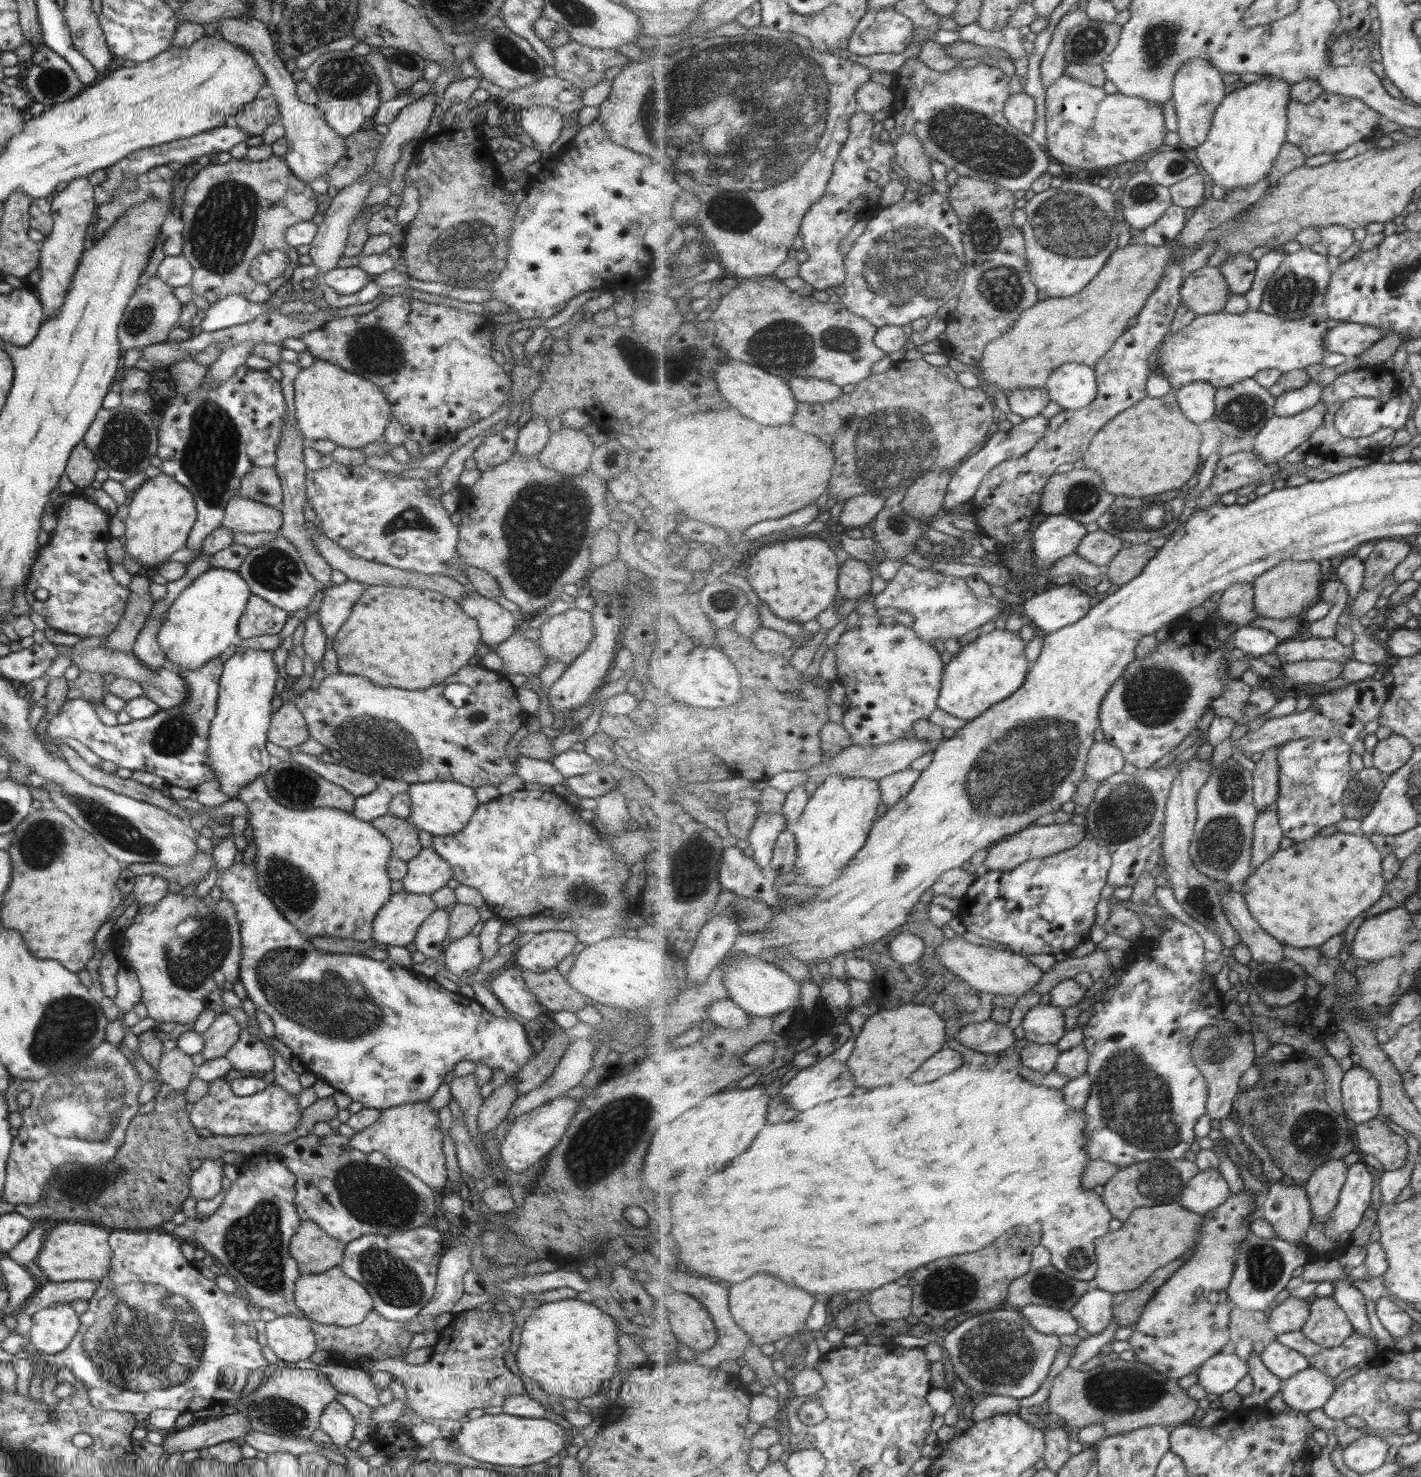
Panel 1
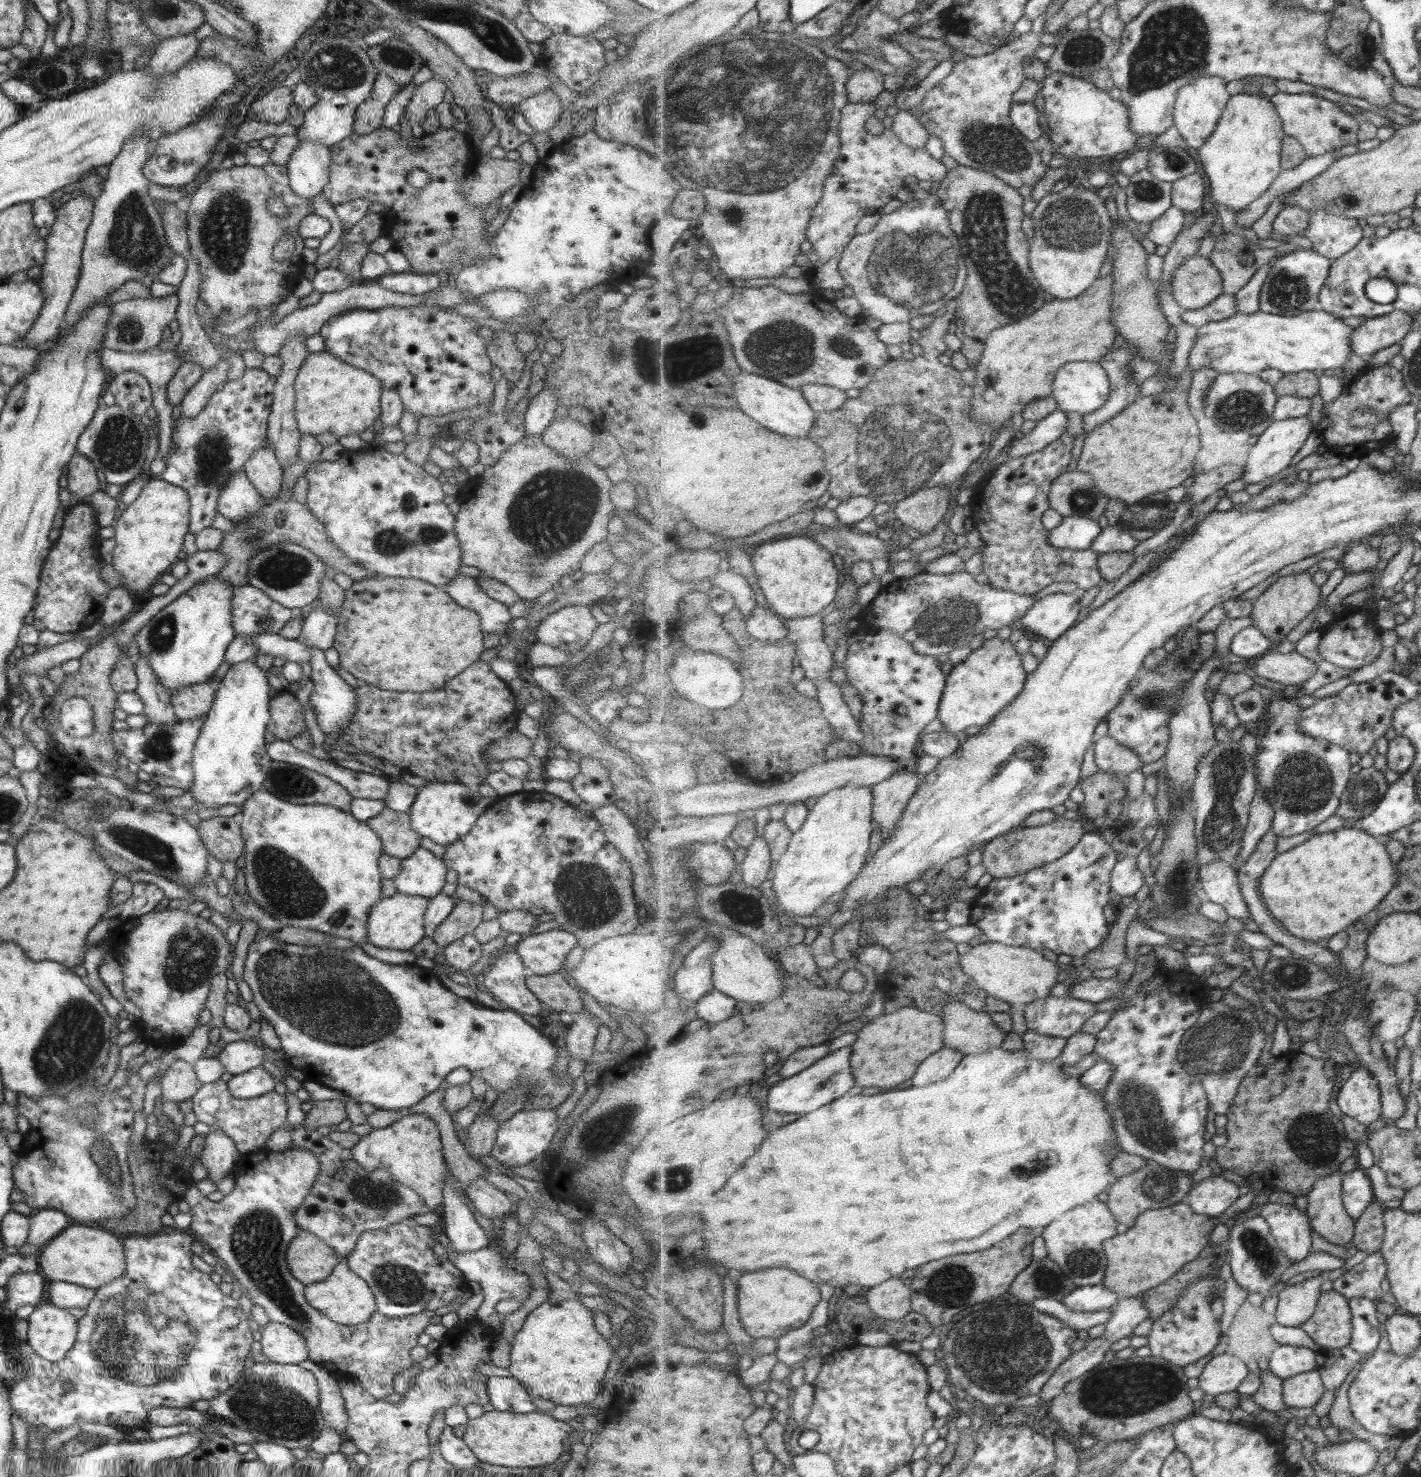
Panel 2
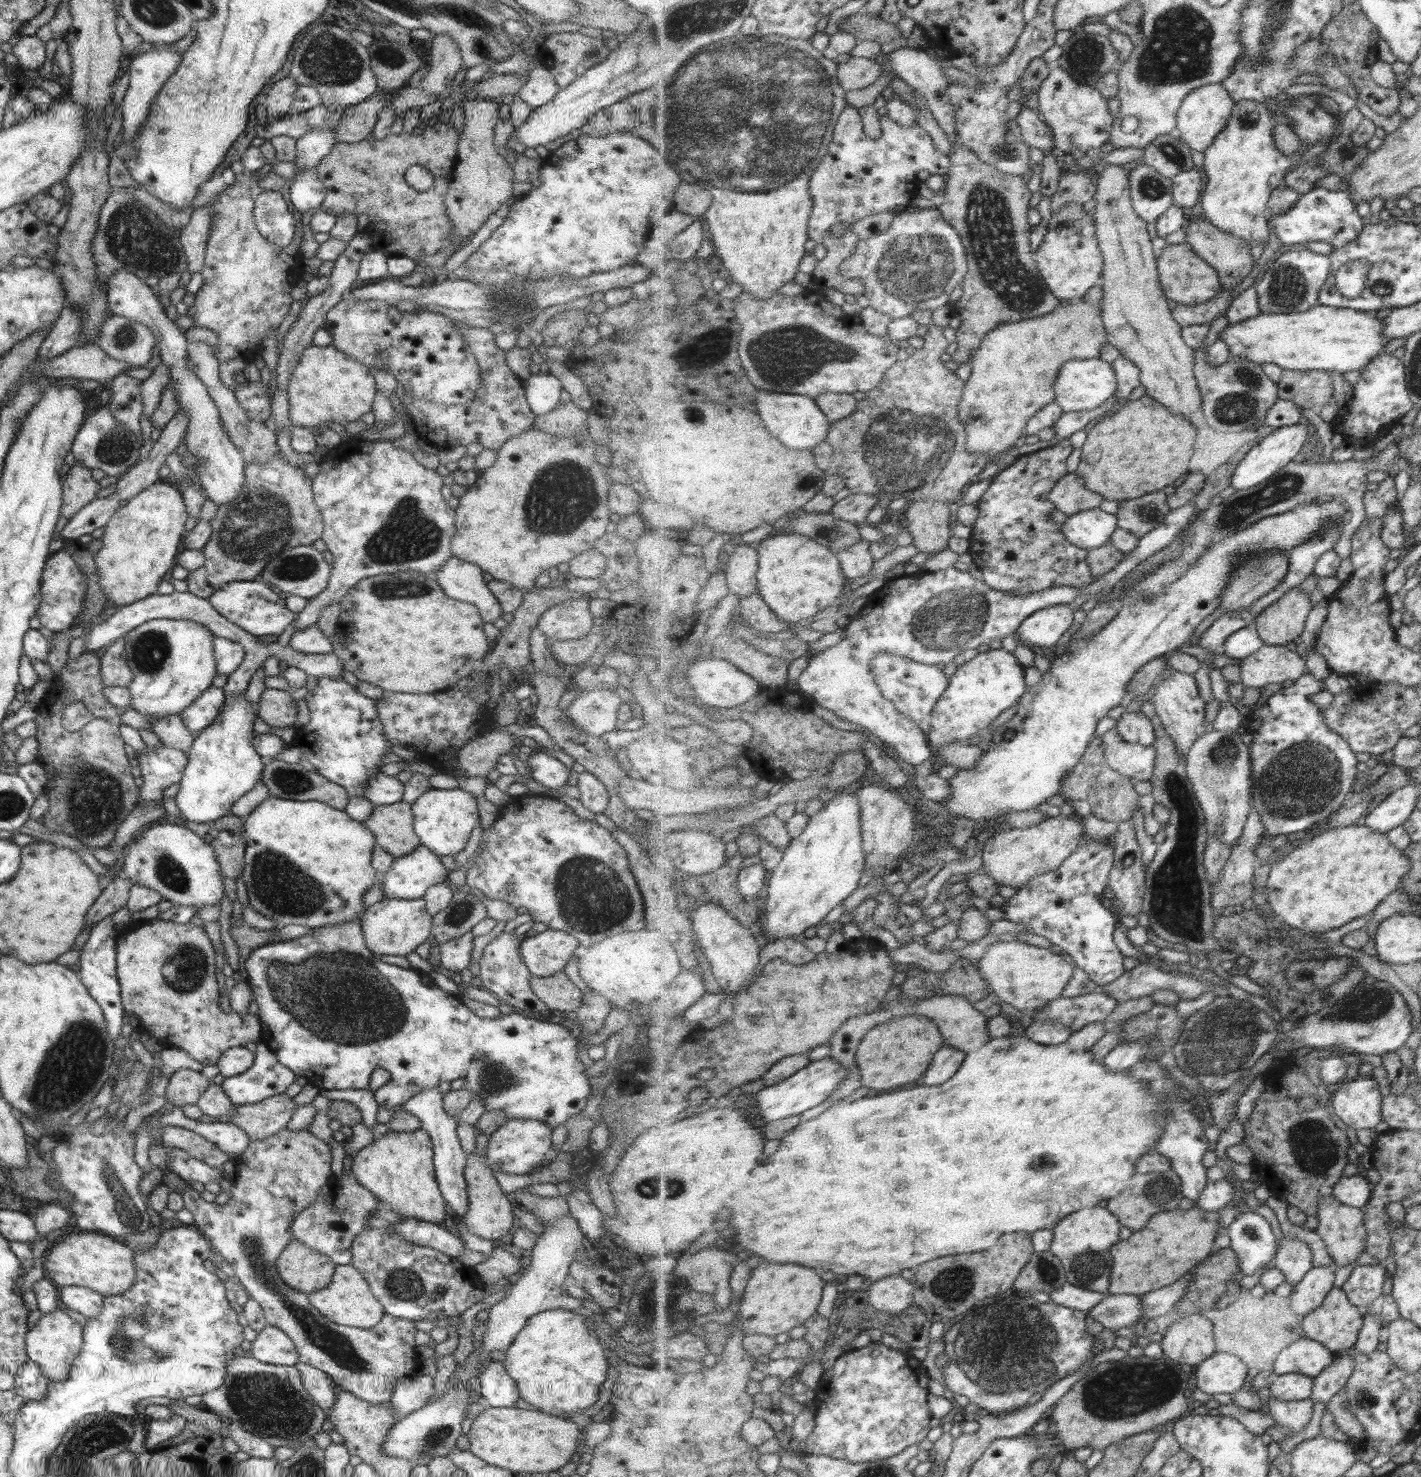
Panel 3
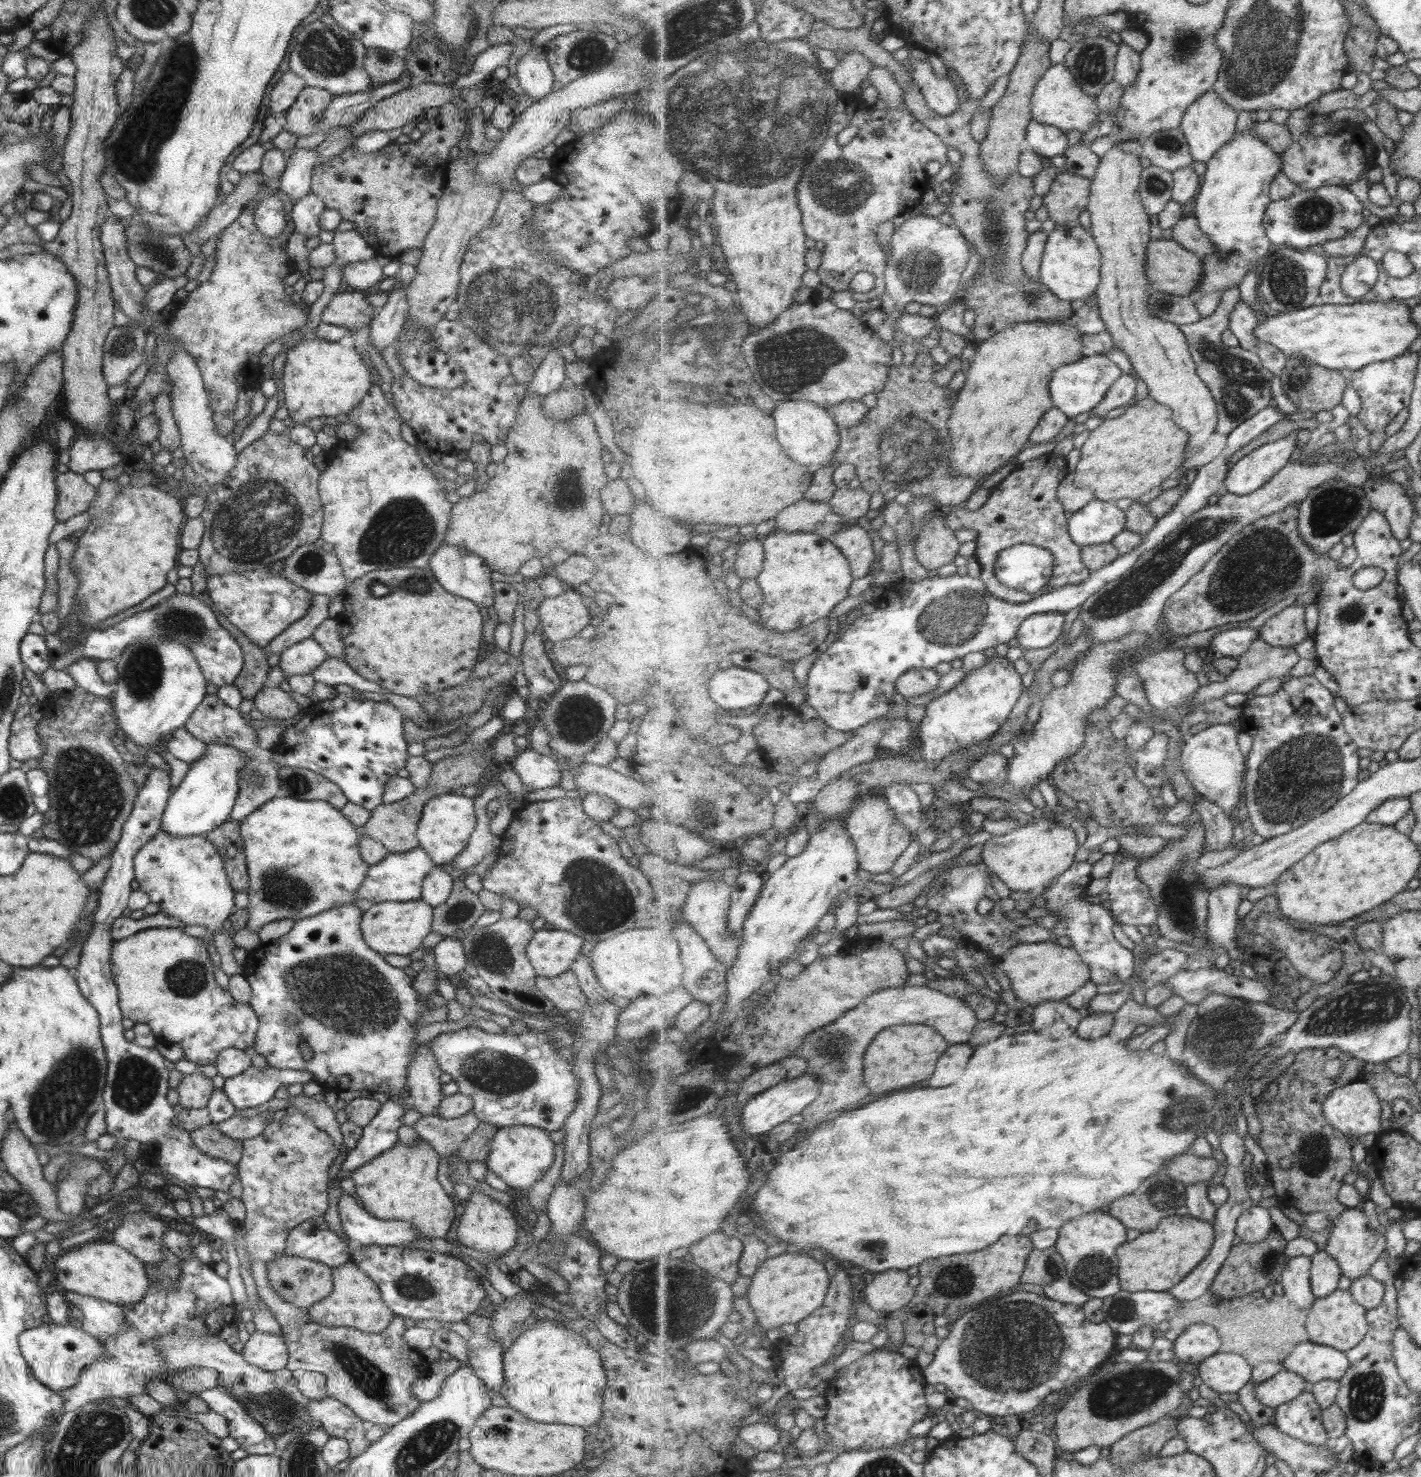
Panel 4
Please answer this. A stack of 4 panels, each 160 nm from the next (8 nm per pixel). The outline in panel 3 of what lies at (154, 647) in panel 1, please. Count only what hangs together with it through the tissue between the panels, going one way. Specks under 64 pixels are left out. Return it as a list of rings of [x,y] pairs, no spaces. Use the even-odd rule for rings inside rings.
[[[167,715],[160,719],[151,719],[152,732],[155,733],[163,746],[182,750],[187,753],[193,738],[193,733],[182,723],[180,715]]]

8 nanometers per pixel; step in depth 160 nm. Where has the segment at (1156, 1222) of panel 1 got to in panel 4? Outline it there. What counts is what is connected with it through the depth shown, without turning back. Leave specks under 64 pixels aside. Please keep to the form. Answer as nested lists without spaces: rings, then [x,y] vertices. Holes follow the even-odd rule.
[[[1174,1214],[1165,1218],[1152,1231],[1141,1234],[1133,1242],[1118,1248],[1122,1290],[1148,1293],[1168,1291],[1195,1270],[1211,1252],[1216,1237],[1214,1224],[1190,1214]]]

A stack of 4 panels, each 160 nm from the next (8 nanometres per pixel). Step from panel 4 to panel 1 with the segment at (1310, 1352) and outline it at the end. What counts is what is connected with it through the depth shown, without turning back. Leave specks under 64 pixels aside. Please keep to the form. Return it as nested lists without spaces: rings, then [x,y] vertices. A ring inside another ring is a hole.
[[[1277,1340],[1264,1347],[1261,1357],[1267,1368],[1283,1380],[1310,1368],[1309,1359],[1305,1354]]]

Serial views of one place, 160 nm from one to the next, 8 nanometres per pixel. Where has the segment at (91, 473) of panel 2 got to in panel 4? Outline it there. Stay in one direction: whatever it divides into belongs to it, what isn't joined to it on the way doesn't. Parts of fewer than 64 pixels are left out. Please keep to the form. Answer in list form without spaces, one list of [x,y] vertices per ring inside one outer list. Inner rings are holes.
[[[61,469],[55,475],[57,503],[55,503],[54,518],[56,522],[67,521],[89,509],[96,495],[96,488],[88,485],[83,475]]]

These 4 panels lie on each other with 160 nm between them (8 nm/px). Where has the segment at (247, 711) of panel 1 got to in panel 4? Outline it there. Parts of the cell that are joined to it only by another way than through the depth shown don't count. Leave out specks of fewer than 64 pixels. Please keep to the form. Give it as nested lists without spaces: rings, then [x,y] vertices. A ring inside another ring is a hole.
[[[212,742],[204,746],[203,754],[189,764],[186,776],[167,799],[159,830],[182,837],[202,835],[228,820],[237,790],[239,770],[245,766],[244,753],[225,743]]]

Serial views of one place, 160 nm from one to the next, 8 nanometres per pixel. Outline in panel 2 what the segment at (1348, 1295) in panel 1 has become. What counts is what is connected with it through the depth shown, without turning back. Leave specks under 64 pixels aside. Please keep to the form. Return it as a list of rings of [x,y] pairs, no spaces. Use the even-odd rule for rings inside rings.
[[[1352,1298],[1350,1307],[1354,1314],[1354,1330],[1351,1346],[1362,1355],[1377,1352],[1385,1335],[1381,1332],[1383,1324],[1377,1318],[1378,1306],[1369,1298]]]

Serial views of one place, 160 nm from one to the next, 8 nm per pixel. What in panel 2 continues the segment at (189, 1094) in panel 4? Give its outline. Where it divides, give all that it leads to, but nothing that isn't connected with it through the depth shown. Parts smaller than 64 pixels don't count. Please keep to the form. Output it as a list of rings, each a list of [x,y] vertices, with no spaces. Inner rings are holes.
[[[175,1060],[160,1078],[160,1096],[165,1101],[178,1103],[191,1098],[201,1085],[195,1077],[192,1065],[183,1060]]]

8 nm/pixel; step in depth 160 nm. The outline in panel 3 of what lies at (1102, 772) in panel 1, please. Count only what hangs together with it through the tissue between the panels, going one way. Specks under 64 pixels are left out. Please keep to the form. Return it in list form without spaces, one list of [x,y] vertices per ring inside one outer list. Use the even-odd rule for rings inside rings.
[[[1116,727],[1109,729],[1103,739],[1102,747],[1113,770],[1137,782],[1152,780],[1157,758],[1154,746],[1127,742]]]

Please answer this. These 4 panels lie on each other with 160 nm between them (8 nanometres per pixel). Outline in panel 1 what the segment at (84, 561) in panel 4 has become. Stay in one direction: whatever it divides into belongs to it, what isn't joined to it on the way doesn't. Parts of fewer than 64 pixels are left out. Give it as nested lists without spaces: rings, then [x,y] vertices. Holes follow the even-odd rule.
[[[158,473],[156,476],[145,479],[143,483],[136,489],[131,503],[127,518],[125,518],[125,533],[121,537],[123,549],[126,556],[135,560],[144,571],[168,561],[169,555],[182,549],[187,542],[187,536],[193,527],[196,518],[195,503],[193,495],[173,477],[166,474]]]

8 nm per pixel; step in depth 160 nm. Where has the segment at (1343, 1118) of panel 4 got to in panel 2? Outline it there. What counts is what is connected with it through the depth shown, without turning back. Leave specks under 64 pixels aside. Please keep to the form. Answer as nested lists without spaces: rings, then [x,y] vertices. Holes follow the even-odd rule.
[[[1358,1068],[1339,1089],[1337,1103],[1344,1115],[1373,1124],[1382,1117],[1382,1090],[1377,1078],[1370,1071]]]

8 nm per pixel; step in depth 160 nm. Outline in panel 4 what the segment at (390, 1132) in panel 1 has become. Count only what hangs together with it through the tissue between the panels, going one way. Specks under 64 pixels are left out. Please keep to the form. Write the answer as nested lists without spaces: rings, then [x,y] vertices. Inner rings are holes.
[[[415,1139],[410,1144],[397,1141],[389,1150],[384,1150],[381,1154],[363,1163],[363,1166],[359,1166],[352,1172],[350,1180],[355,1184],[352,1194],[359,1197],[365,1210],[379,1220],[407,1221],[416,1228],[420,1238],[443,1239],[453,1222],[453,1218],[455,1218],[453,1208],[456,1202],[452,1197],[445,1194],[443,1189],[441,1189],[441,1185],[435,1179],[437,1162],[439,1162],[439,1155],[427,1141]]]

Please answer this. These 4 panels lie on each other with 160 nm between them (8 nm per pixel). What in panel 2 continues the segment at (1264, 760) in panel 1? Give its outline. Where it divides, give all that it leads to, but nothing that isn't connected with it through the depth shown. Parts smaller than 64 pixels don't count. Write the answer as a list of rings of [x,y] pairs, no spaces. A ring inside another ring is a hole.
[[[1258,786],[1258,794],[1254,796],[1250,808],[1250,821],[1242,839],[1242,852],[1236,860],[1235,870],[1238,870],[1244,862],[1247,862],[1247,859],[1250,859],[1263,836],[1272,830],[1273,819],[1274,808],[1263,792],[1263,788]]]

